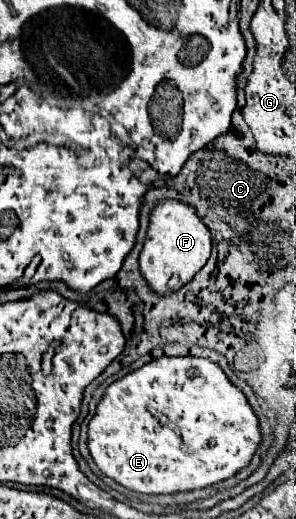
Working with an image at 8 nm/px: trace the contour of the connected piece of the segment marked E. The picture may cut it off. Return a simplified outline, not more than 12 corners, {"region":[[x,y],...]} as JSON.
{"region":[[208,358],[112,382],[88,424],[140,494],[212,486],[262,442]]}

